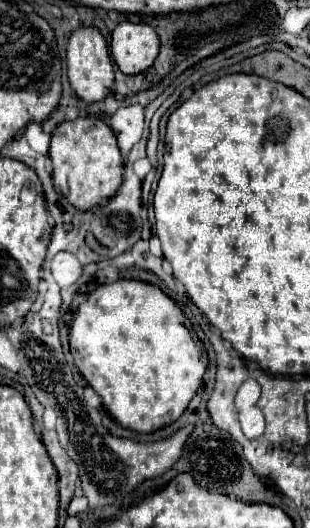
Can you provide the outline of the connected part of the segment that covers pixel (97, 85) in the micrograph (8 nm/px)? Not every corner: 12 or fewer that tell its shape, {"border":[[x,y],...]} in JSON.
{"border":[[96,27],[72,31],[66,57],[86,103],[112,93],[114,67]]}

